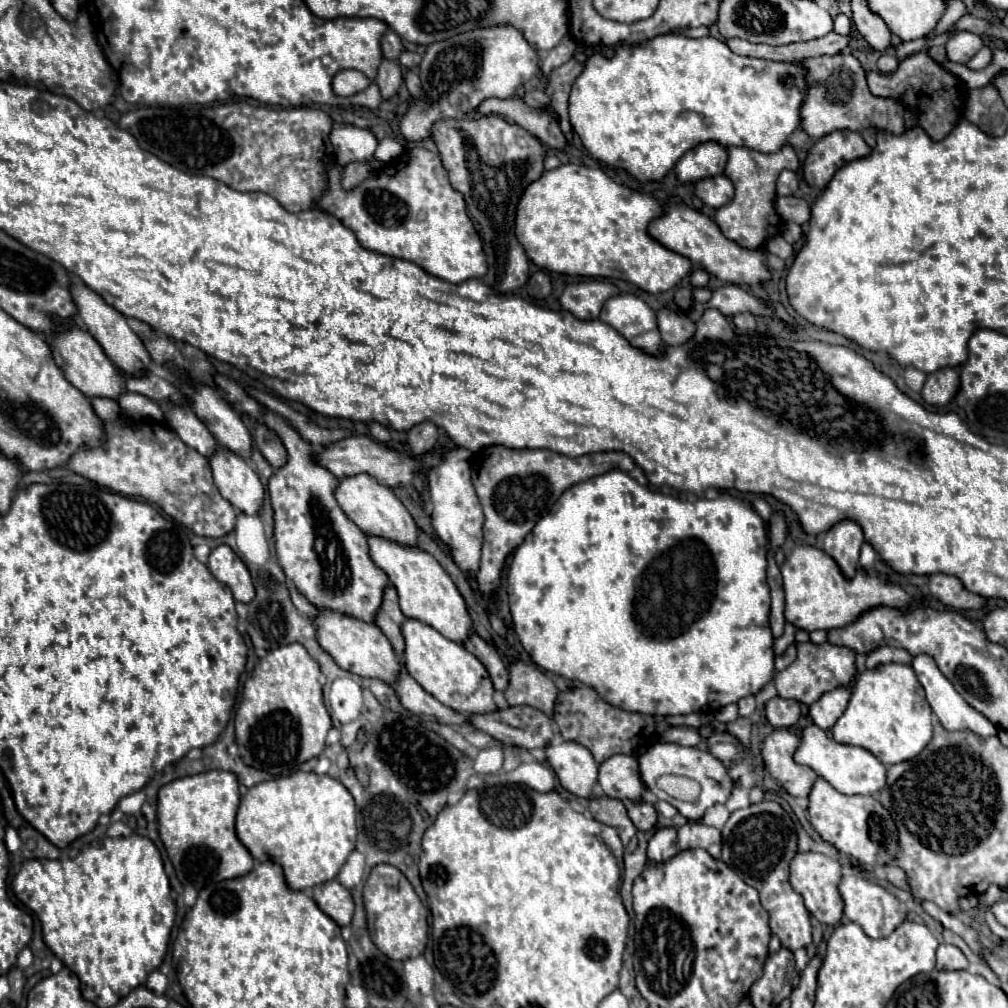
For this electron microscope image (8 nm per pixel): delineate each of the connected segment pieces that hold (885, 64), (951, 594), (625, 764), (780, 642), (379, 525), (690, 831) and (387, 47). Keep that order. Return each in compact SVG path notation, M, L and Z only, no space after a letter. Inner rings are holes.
M883 53L879 57L879 61L877 61L877 69L881 73L893 73L897 67L899 67L899 59L895 55L891 55L891 53Z
M931 575L929 591L935 599L953 609L981 609L985 605L983 597L963 591L963 585L953 575Z
M613 755L599 765L597 783L607 797L621 801L641 801L643 781L639 779L637 759L631 755Z
M787 623L785 633L779 639L775 639L775 645L773 645L775 655L781 655L793 643L793 635L795 635L795 627L791 627L791 623Z
M367 473L341 477L335 487L335 499L345 515L365 533L365 535L387 535L387 539L395 539L397 543L417 545L417 525L403 503L395 497L395 493L387 485L379 485Z
M689 821L679 827L679 849L703 847L715 859L721 857L721 831L705 825L703 821Z
M387 31L383 41L381 41L381 47L383 47L383 55L385 59L391 59L391 61L397 61L399 55L405 51L403 43L401 43L401 37L395 33L395 31Z

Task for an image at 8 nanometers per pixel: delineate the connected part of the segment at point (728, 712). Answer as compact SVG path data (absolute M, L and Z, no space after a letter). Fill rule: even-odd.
M735 703L721 707L721 709L717 711L717 715L715 715L715 719L717 719L717 721L721 721L721 723L729 723L729 721L735 721L737 717L739 717L739 715L737 715L737 705L735 705Z

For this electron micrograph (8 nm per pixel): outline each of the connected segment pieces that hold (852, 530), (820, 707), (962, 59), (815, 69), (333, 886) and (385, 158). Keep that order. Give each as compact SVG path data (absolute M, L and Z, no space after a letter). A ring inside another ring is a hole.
M839 521L825 533L823 551L835 559L841 573L851 579L857 573L859 549L863 545L863 531L855 521Z
M839 687L835 691L825 693L819 701L815 701L809 707L809 717L821 729L831 729L835 725L835 721L843 715L843 711L849 703L849 695L851 695L849 687Z
M969 31L957 33L945 45L947 59L955 61L955 63L967 63L981 47L983 47L983 39L975 33L969 33Z
M823 55L815 59L801 61L803 67L807 67L807 83L809 83L809 95L801 109L801 129L811 137L823 137L833 131L863 131L863 129L875 129L875 131L887 131L893 135L901 135L905 131L905 119L901 111L901 105L893 99L881 99L871 95L865 71L859 65L859 61L853 55Z
M327 881L313 887L313 899L319 909L329 915L339 927L349 925L353 917L353 897L339 881Z
M385 137L377 143L377 149L373 153L373 161L381 161L381 163L389 163L393 157L403 153L403 145L399 141L395 141L393 137Z

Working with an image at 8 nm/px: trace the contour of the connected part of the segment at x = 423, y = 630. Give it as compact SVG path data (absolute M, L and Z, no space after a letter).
M405 619L401 633L405 639L405 669L427 693L457 713L497 711L493 703L495 689L487 669L461 643L443 637L439 631L417 619Z

